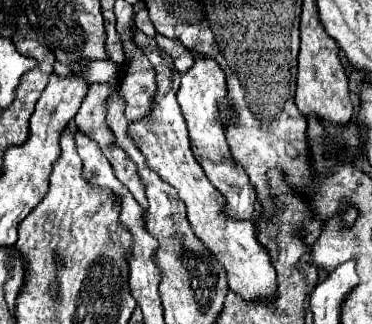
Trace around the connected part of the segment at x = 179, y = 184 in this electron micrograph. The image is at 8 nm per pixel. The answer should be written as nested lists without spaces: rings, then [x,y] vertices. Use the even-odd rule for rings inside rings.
[[[136,30],[132,40],[136,42],[136,46],[140,46],[140,50],[146,54],[150,64],[154,66],[158,90],[154,94],[154,106],[150,114],[128,126],[130,138],[136,142],[138,150],[144,154],[146,164],[154,172],[158,172],[160,178],[178,192],[178,198],[186,204],[188,222],[194,234],[212,250],[218,262],[226,268],[230,288],[246,300],[256,300],[256,298],[262,298],[266,302],[272,300],[276,294],[276,270],[272,266],[268,252],[260,246],[260,242],[254,236],[252,220],[234,220],[226,216],[224,212],[226,202],[222,194],[210,184],[210,180],[206,178],[206,174],[200,170],[198,162],[192,156],[186,122],[176,102],[176,92],[180,86],[180,72],[174,68],[172,58],[162,48],[158,48],[154,38]]]

